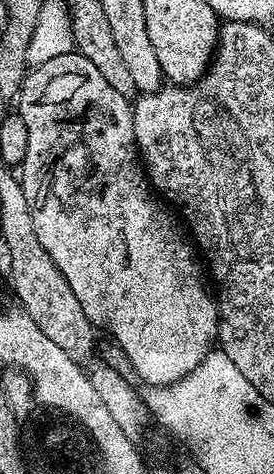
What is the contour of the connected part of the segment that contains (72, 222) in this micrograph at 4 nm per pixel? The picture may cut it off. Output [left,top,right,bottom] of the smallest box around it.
[16,51,218,386]

